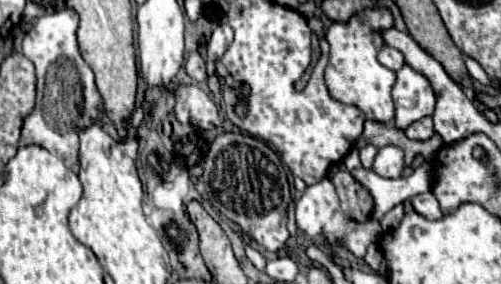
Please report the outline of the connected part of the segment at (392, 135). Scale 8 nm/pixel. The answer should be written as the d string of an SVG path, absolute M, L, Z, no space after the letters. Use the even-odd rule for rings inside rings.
M366 122L364 124L364 132L360 136L360 140L356 142L358 148L372 144L372 146L398 146L404 150L404 164L410 166L416 154L422 154L426 160L430 160L438 148L444 146L444 142L440 140L440 136L432 136L426 142L418 142L418 140L410 140L404 132L400 132L394 126L388 124L380 124L380 122Z

